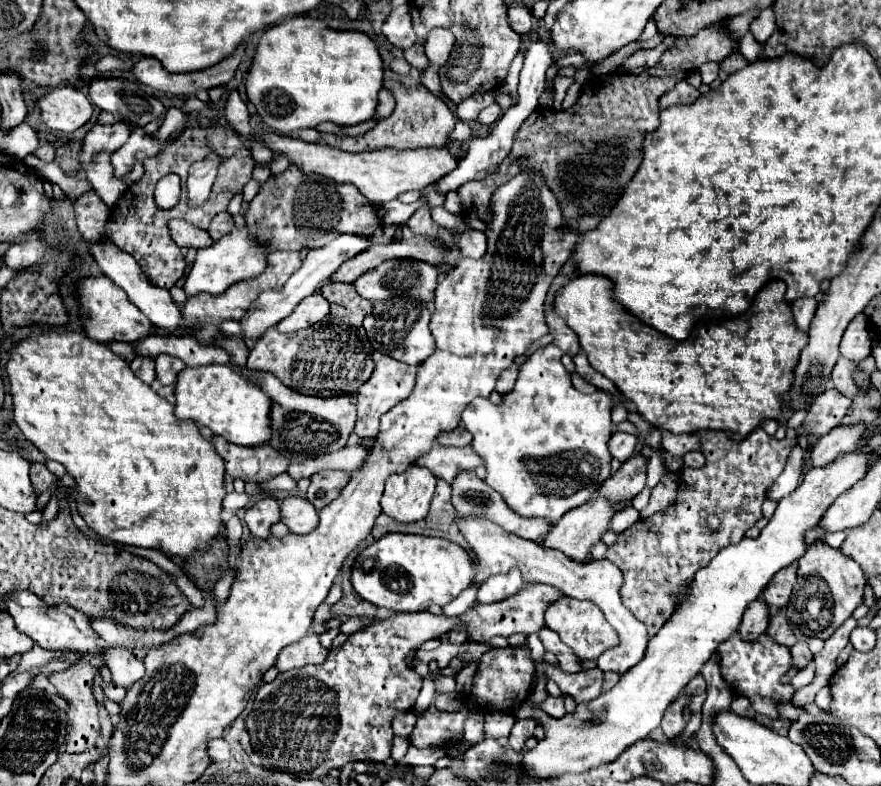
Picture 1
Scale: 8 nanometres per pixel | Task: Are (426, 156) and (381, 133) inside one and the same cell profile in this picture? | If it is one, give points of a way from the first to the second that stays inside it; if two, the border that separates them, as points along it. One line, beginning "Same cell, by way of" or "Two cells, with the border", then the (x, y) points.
Two cells, with the border (322, 142), (328, 143), (331, 147), (341, 149), (341, 151), (355, 153), (385, 147), (397, 149), (446, 147)

